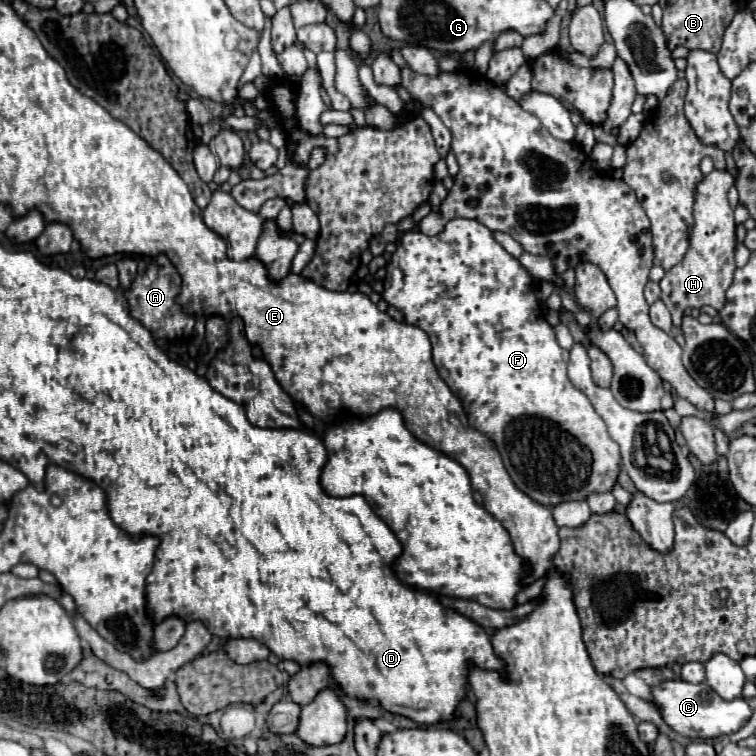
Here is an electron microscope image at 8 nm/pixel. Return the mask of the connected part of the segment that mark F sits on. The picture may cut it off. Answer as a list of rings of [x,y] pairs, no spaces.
[[[452,219],[444,225],[444,231],[428,237],[422,235],[418,229],[406,231],[400,235],[398,239],[398,249],[392,253],[388,265],[386,265],[386,277],[384,277],[384,291],[382,291],[382,299],[400,309],[404,313],[404,321],[420,327],[422,331],[428,333],[430,341],[432,341],[432,357],[434,357],[434,365],[440,373],[440,377],[444,379],[444,383],[454,391],[454,395],[460,397],[464,411],[468,415],[468,423],[482,431],[484,435],[490,435],[490,439],[496,443],[496,449],[506,465],[506,471],[510,473],[512,481],[516,483],[518,489],[522,489],[526,495],[530,495],[534,501],[546,505],[546,507],[554,507],[554,503],[562,503],[562,499],[586,499],[590,493],[598,493],[598,491],[610,491],[610,487],[616,483],[618,471],[620,471],[620,451],[618,445],[610,439],[604,421],[600,419],[600,415],[594,411],[592,403],[586,399],[586,395],[582,395],[582,391],[578,391],[568,375],[566,375],[566,365],[568,365],[568,351],[562,349],[556,343],[554,337],[554,329],[546,323],[546,319],[540,313],[538,301],[536,301],[536,283],[534,279],[530,279],[530,275],[526,275],[526,269],[518,263],[518,259],[514,259],[510,253],[506,253],[492,237],[492,231],[488,227],[484,227],[478,221],[472,219]]]

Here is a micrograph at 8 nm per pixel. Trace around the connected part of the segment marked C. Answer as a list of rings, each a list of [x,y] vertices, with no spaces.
[[[664,681],[652,689],[654,701],[662,709],[664,721],[684,737],[690,739],[714,739],[732,735],[742,729],[752,717],[752,707],[744,697],[736,697],[732,701],[722,699],[714,689],[706,683],[688,683],[688,681]]]

